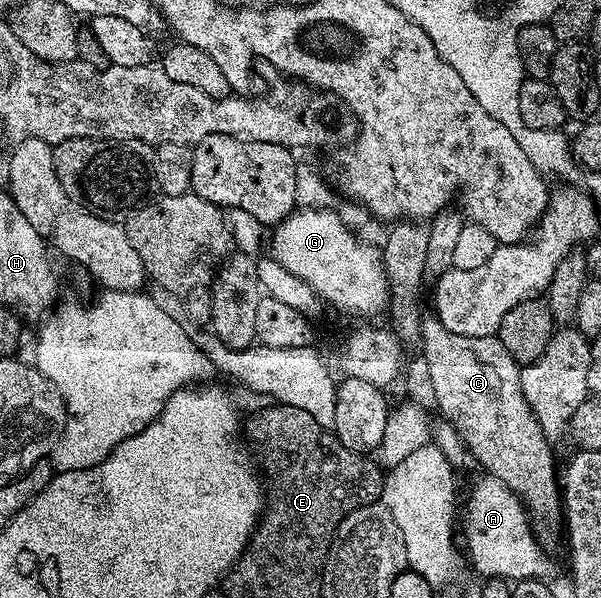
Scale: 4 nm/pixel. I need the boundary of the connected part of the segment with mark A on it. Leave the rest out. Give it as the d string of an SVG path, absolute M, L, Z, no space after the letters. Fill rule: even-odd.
M490 475L481 477L469 491L469 500L465 503L465 539L474 569L485 575L486 580L544 580L549 577L545 575L553 571L553 563L541 552L542 544L535 538L534 528L521 500L507 489L503 481Z

